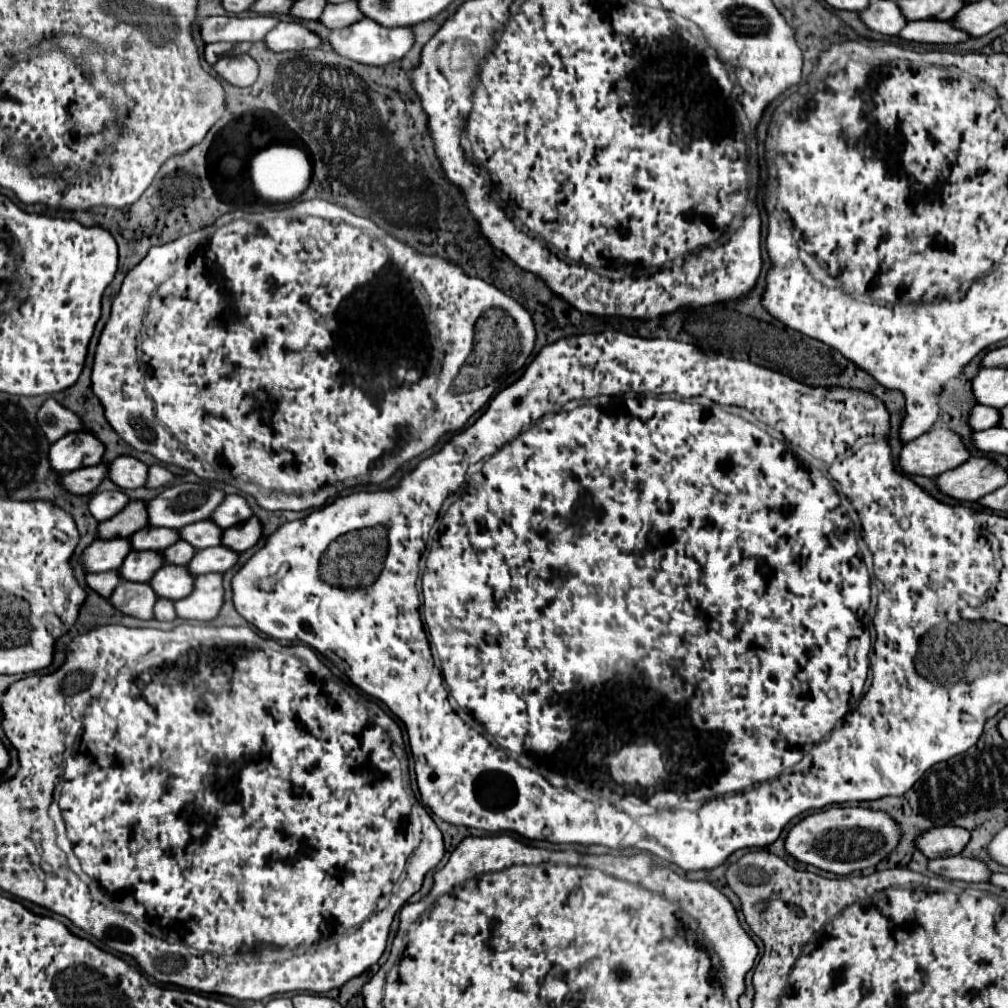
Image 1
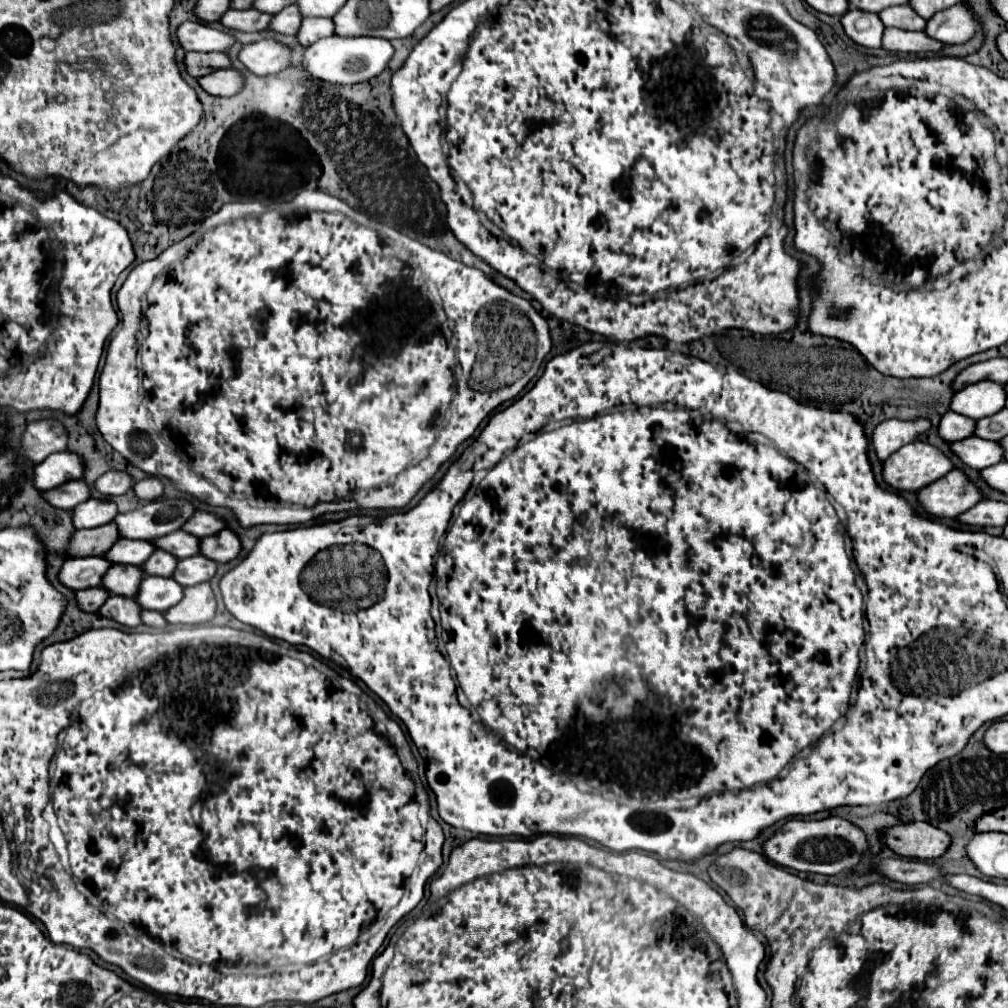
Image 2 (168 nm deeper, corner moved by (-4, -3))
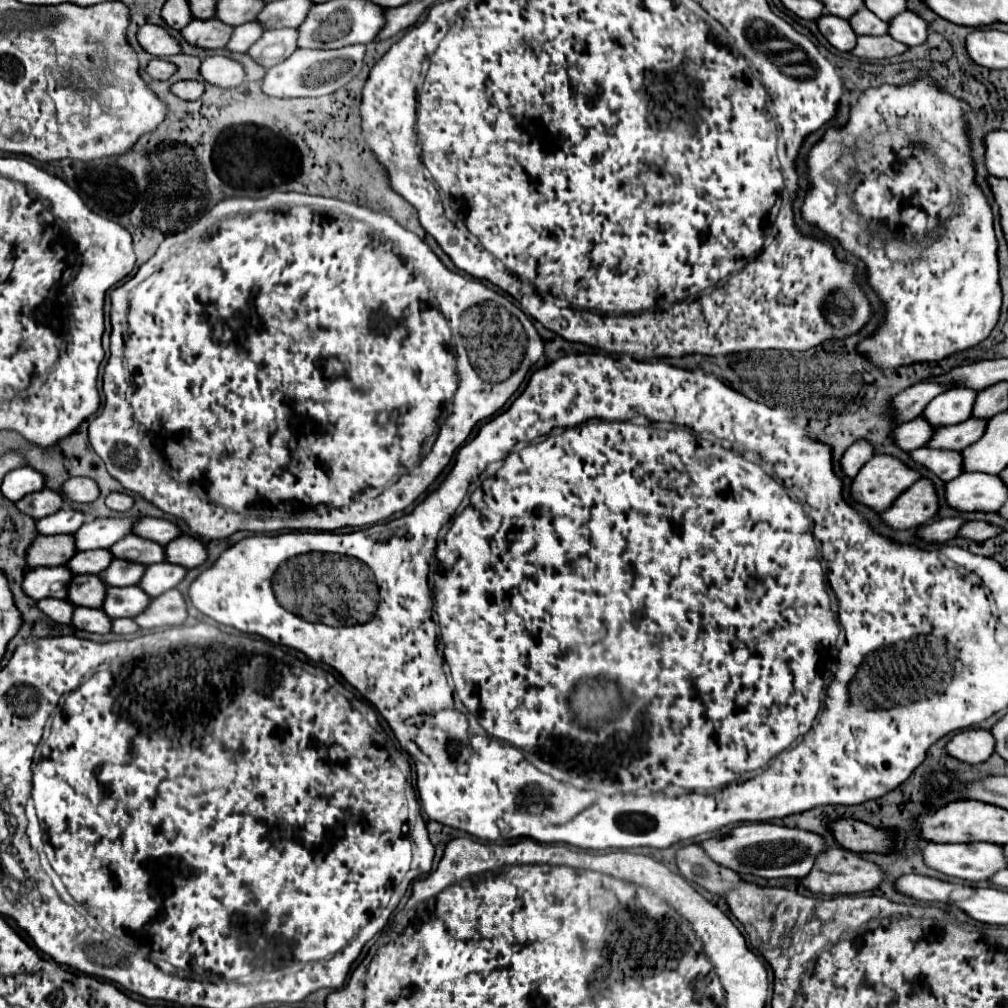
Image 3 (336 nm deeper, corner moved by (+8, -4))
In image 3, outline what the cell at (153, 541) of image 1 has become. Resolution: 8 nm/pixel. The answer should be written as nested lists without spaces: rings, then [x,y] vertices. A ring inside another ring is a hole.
[[[93,549],[93,551],[79,551],[71,557],[71,561],[67,563],[69,571],[73,575],[99,575],[103,569],[107,569],[109,561],[113,557],[109,557],[107,549]]]

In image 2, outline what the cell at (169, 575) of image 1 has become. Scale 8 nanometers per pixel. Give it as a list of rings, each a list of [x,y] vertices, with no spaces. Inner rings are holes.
[[[147,576],[143,578],[139,592],[137,592],[137,602],[145,610],[159,610],[165,612],[171,606],[179,604],[183,600],[185,588],[175,582],[173,578],[161,578],[161,576]]]

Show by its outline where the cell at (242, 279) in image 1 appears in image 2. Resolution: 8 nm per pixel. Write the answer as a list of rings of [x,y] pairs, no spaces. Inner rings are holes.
[[[345,184],[345,200],[321,190],[305,188],[295,194],[290,192],[288,205],[285,199],[283,204],[269,206],[270,199],[259,194],[243,202],[227,203],[217,214],[206,218],[201,229],[193,236],[169,246],[157,258],[135,266],[117,292],[121,324],[109,342],[105,366],[99,376],[99,432],[137,468],[151,476],[171,478],[179,490],[185,490],[207,504],[231,508],[239,524],[245,528],[255,524],[309,522],[325,512],[331,512],[331,506],[321,502],[347,500],[353,492],[363,490],[373,490],[373,498],[341,508],[407,506],[419,488],[437,472],[437,468],[451,458],[455,448],[477,430],[481,420],[505,400],[513,400],[527,386],[551,350],[549,326],[525,298],[513,296],[505,288],[497,286],[481,270],[455,262],[443,252],[431,250],[419,240],[401,234],[397,228],[371,218],[376,215],[369,214],[362,207],[351,206],[349,192]],[[217,228],[225,228],[225,238],[217,236]],[[171,318],[175,318],[177,324],[171,326]],[[149,338],[159,342],[149,342]],[[457,370],[461,370],[463,376],[459,376]],[[515,376],[521,378],[513,382]]]

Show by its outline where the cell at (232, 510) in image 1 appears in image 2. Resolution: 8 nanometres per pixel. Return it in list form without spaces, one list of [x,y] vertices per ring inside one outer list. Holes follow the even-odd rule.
[[[199,510],[187,524],[185,524],[185,532],[193,532],[193,536],[197,538],[205,538],[205,536],[213,536],[217,532],[221,532],[225,528],[225,520],[213,512],[205,512]]]

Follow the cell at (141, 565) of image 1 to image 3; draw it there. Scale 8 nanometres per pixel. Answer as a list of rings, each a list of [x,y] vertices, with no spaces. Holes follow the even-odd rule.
[[[75,575],[67,587],[67,601],[75,607],[97,609],[103,605],[105,583],[97,575]]]

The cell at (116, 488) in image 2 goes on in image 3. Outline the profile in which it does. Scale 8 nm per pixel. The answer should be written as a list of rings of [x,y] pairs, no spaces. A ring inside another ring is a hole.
[[[71,477],[63,483],[63,495],[75,503],[93,503],[99,497],[97,485],[89,477]]]

